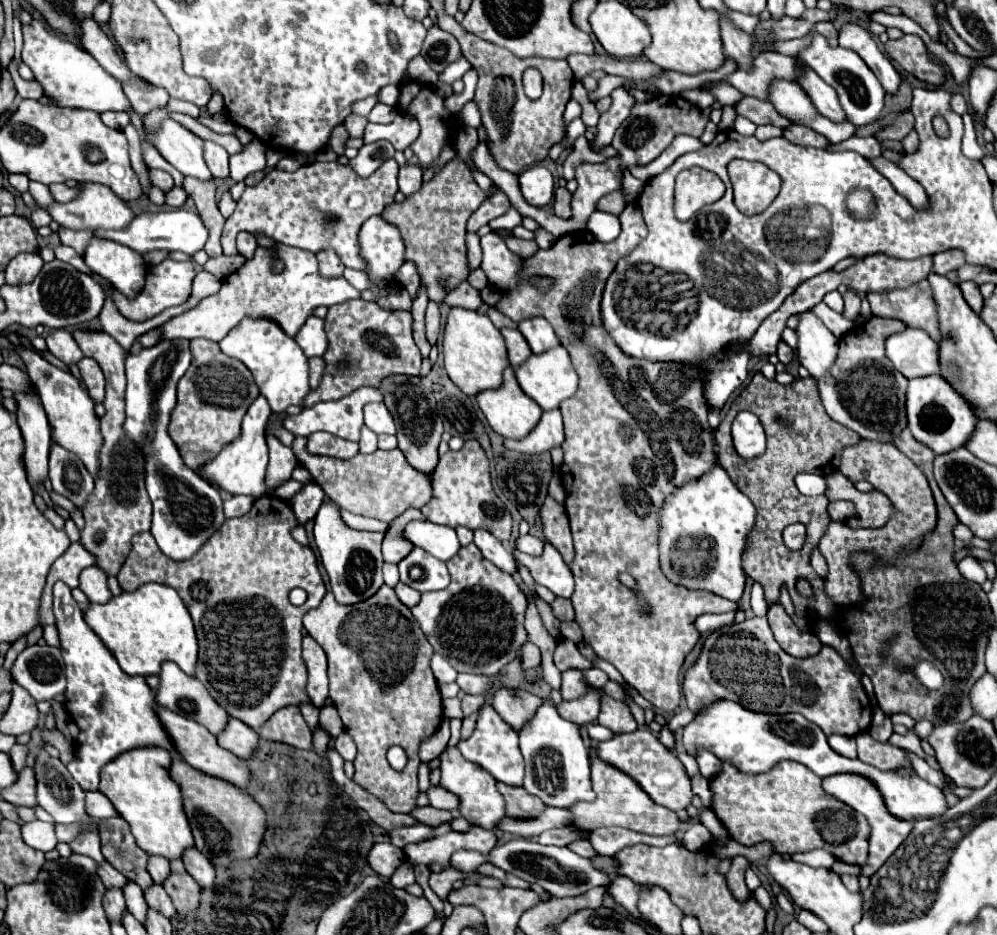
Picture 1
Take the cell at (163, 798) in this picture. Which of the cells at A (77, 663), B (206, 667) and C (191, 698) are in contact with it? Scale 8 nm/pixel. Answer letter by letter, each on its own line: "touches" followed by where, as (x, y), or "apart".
A: touches (128, 751)
B: apart
C: apart

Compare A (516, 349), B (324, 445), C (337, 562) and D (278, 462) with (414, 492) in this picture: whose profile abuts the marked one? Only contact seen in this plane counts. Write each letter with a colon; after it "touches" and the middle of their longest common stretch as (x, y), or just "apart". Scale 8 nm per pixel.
A: apart
B: touches (327, 455)
C: touches (334, 502)
D: touches (295, 455)

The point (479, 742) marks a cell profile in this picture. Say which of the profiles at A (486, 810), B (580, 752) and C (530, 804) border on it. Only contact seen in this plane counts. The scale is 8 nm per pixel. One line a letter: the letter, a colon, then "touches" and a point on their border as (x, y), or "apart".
A: touches (476, 763)
B: touches (522, 758)
C: touches (508, 783)

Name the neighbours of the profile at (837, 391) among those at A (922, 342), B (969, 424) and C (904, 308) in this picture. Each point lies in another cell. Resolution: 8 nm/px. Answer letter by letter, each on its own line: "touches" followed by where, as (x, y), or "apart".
A: touches (889, 358)
B: touches (905, 404)
C: touches (891, 318)

